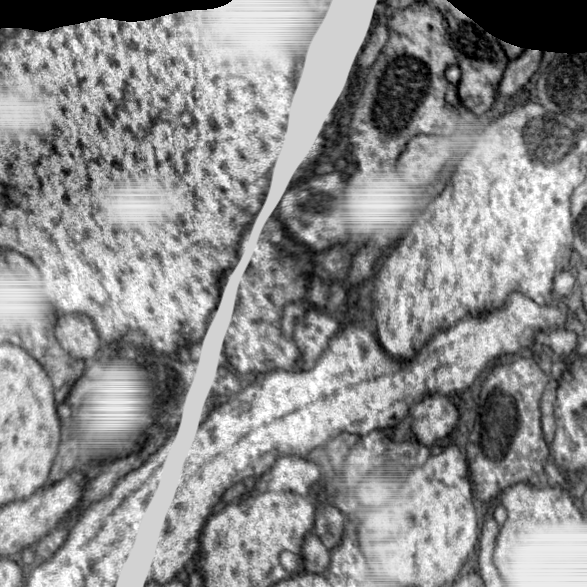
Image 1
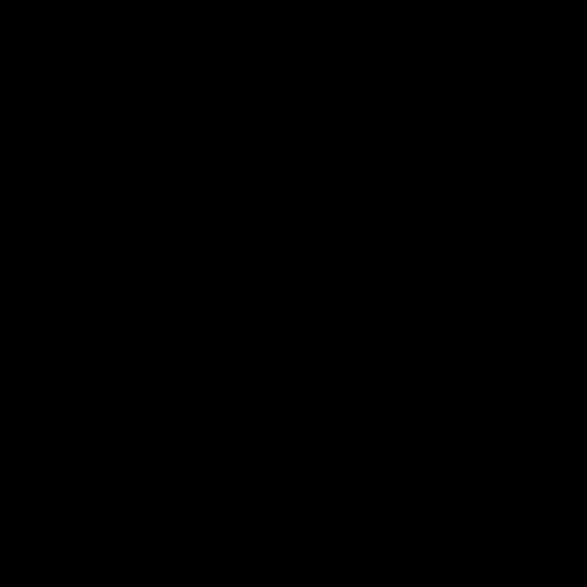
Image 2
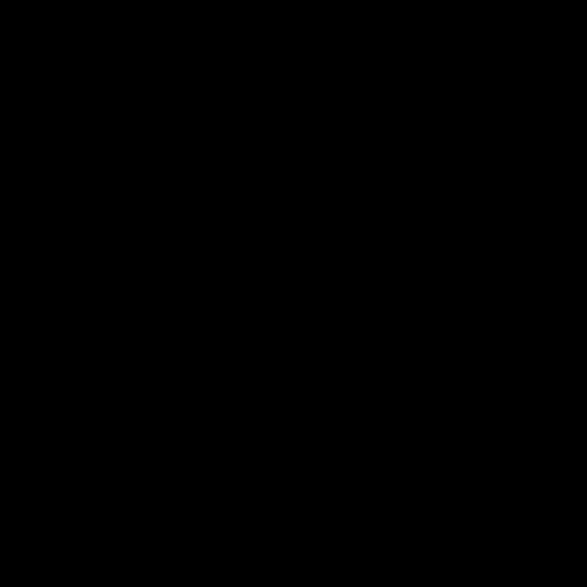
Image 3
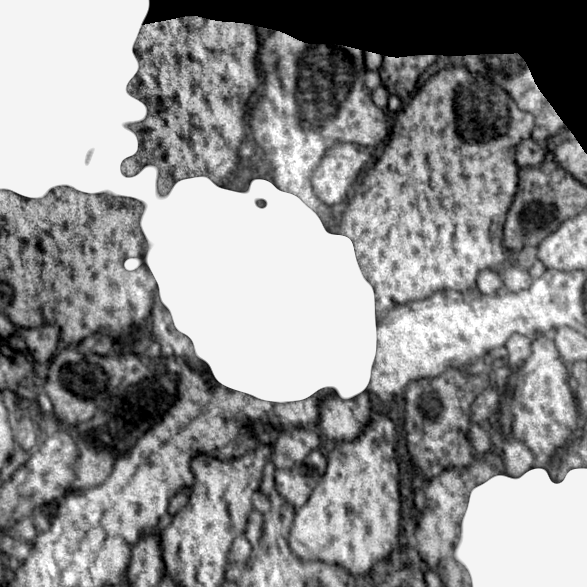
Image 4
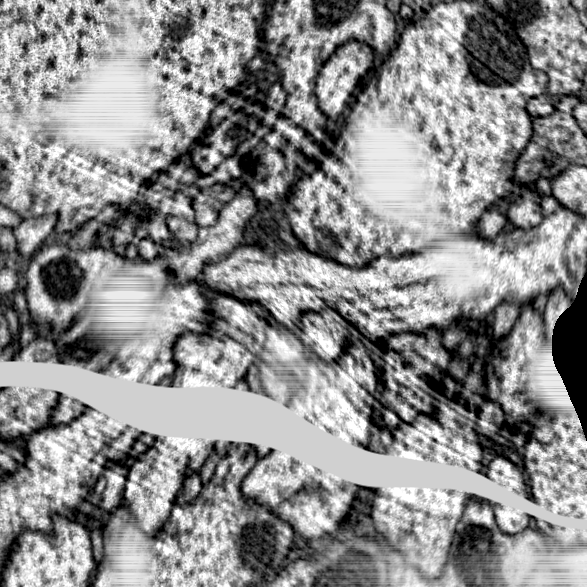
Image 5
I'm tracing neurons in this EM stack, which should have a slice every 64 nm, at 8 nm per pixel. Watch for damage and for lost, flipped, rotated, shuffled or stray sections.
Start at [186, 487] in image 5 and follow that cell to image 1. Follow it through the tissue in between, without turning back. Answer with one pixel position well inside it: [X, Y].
[317, 557]

